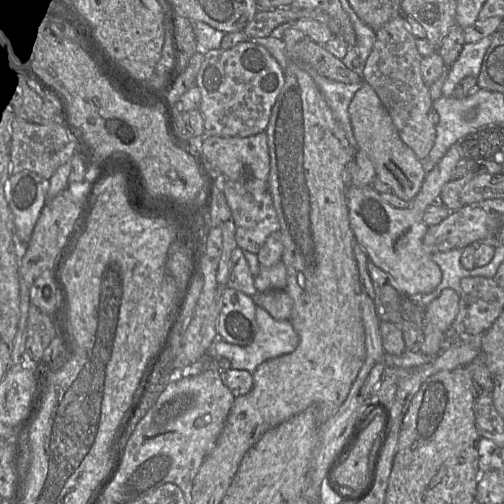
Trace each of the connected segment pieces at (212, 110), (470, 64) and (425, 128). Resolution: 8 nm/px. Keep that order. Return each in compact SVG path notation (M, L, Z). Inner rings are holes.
M245 41L227 50L220 48L205 53L196 78L201 93L199 110L204 118L205 136L248 137L264 132L284 83L284 70L262 45Z
M491 37L476 43L465 43L457 60L449 67L442 86L442 96L451 97L457 84L465 77L478 78L484 55L491 44Z
M398 15L376 31L375 43L364 65L363 81L376 91L401 140L420 160L425 160L435 142L436 125L429 119L433 101L421 74L422 58L407 21Z

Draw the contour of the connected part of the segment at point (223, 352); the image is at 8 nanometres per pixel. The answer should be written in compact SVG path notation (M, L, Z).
M256 307L255 320L257 325L256 334L251 344L238 346L227 343L222 339L216 339L209 355L205 356L199 365L199 370L218 369L216 357L224 357L231 363L231 368L236 370L247 370L253 374L256 368L263 362L293 352L299 344L299 336L294 330L290 320L278 321L262 309Z

